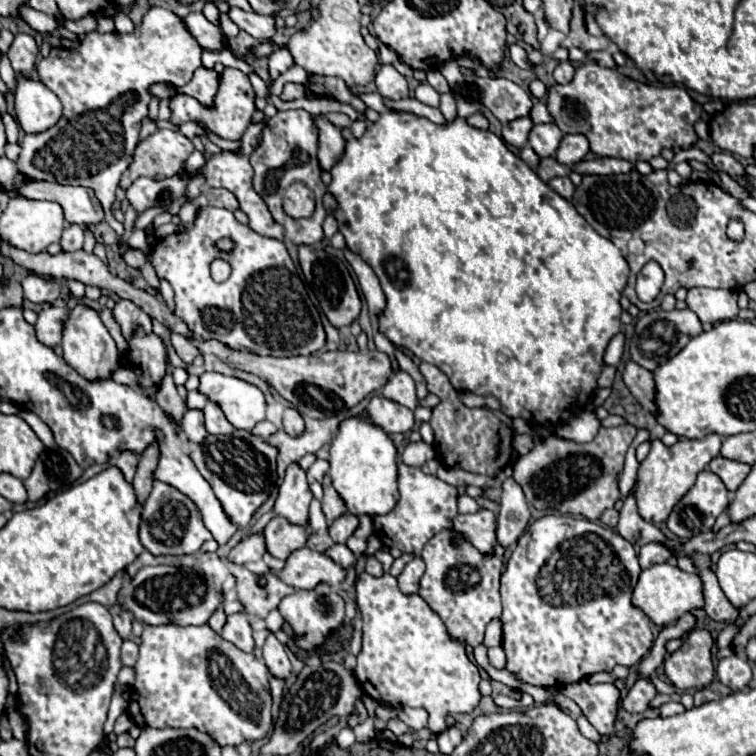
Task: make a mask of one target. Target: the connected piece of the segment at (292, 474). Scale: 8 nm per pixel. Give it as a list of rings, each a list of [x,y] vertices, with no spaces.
[[[292,463],[286,469],[284,483],[280,485],[280,493],[274,505],[274,511],[282,515],[292,525],[304,525],[308,529],[308,505],[312,501],[312,491],[306,481],[306,473],[298,463]]]

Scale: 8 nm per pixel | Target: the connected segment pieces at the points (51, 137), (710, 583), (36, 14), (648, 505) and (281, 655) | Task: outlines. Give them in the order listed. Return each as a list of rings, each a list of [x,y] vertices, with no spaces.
[[[150,7],[144,13],[140,25],[136,25],[132,33],[92,31],[76,49],[52,49],[46,59],[38,61],[36,71],[40,81],[48,89],[52,89],[58,95],[58,99],[62,99],[64,113],[54,127],[42,133],[30,133],[22,139],[20,155],[16,159],[20,175],[26,181],[56,181],[62,185],[90,187],[96,193],[102,207],[110,211],[120,175],[132,163],[132,153],[138,145],[140,123],[144,117],[148,117],[148,89],[154,83],[170,83],[174,87],[186,85],[192,79],[192,73],[202,65],[200,53],[200,45],[188,33],[182,19],[162,7]]]
[[[692,555],[692,559],[696,561],[698,565],[698,575],[702,577],[702,583],[704,583],[704,611],[708,613],[710,619],[714,621],[720,621],[720,623],[726,623],[726,625],[734,625],[736,619],[738,619],[738,613],[740,609],[736,609],[728,599],[726,595],[722,593],[720,585],[718,585],[718,579],[716,575],[708,569],[710,565],[710,555]]]
[[[28,5],[20,9],[20,17],[22,17],[32,29],[36,29],[36,31],[40,31],[40,33],[50,33],[50,31],[56,31],[56,29],[58,29],[58,23],[56,23],[54,17],[46,15],[46,13],[40,13],[40,11],[36,11],[36,9],[28,7]]]
[[[708,434],[704,439],[680,439],[672,447],[664,447],[660,439],[652,441],[650,453],[646,461],[638,467],[638,477],[634,485],[634,497],[638,505],[638,513],[650,521],[660,523],[666,521],[672,507],[684,497],[684,493],[696,483],[696,475],[708,467],[708,463],[720,455],[723,438],[717,434]]]
[[[274,633],[268,635],[266,643],[264,643],[264,661],[266,661],[266,667],[268,671],[274,675],[274,677],[280,677],[280,679],[286,679],[290,675],[290,659],[286,655],[286,647],[276,639]]]

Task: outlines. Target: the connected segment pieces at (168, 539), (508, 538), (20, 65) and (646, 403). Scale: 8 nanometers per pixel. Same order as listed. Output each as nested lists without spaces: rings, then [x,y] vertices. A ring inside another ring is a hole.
[[[154,481],[154,489],[142,509],[142,523],[140,523],[142,545],[152,555],[188,555],[196,553],[208,539],[212,539],[212,533],[208,533],[196,505],[172,485]]]
[[[508,477],[502,483],[502,501],[500,501],[500,513],[498,513],[498,527],[496,537],[498,543],[506,549],[512,543],[518,541],[518,537],[524,533],[528,521],[530,521],[530,509],[524,499],[524,493],[520,485]]]
[[[18,33],[14,37],[12,47],[8,49],[8,57],[12,61],[12,67],[16,73],[24,73],[30,75],[36,63],[36,55],[38,55],[38,45],[34,41],[34,37]]]
[[[628,361],[624,367],[624,383],[632,391],[632,395],[640,401],[642,407],[648,411],[654,411],[654,379],[648,369],[642,365],[636,365],[634,361]]]

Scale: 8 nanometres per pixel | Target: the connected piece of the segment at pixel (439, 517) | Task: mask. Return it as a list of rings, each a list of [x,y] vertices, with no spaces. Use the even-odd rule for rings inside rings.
[[[398,463],[398,491],[402,501],[396,503],[392,513],[384,517],[374,517],[374,533],[386,547],[398,547],[402,553],[420,555],[422,547],[436,533],[452,525],[452,519],[458,515],[458,489],[440,481],[434,475],[422,473],[418,467],[408,467]]]

